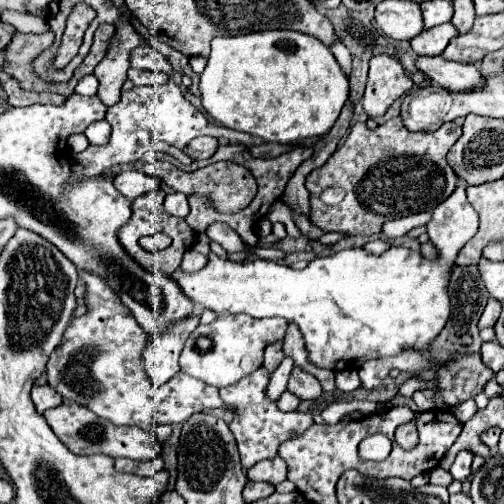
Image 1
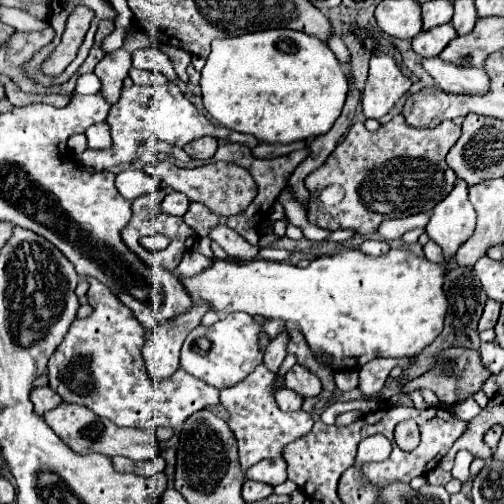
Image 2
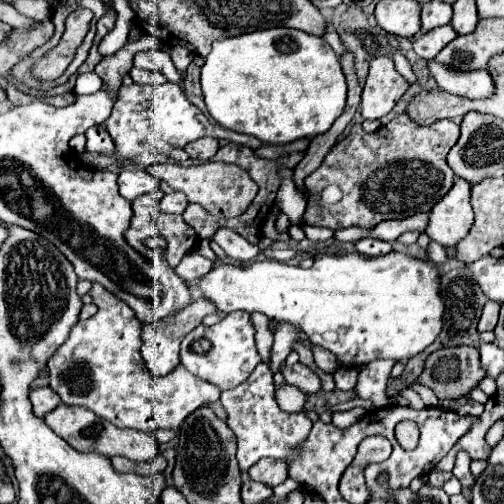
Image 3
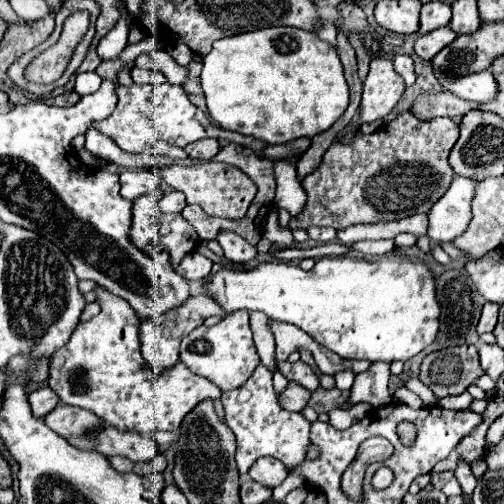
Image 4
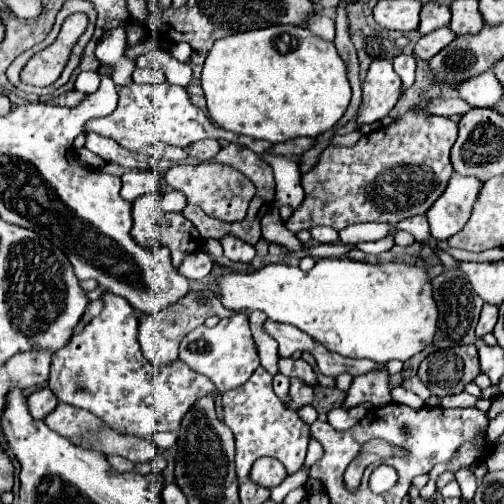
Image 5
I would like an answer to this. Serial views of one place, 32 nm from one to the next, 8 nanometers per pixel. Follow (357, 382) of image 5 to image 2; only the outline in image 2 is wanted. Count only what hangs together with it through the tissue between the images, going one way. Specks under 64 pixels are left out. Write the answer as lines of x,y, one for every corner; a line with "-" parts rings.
376,358
376,360
368,362
368,364
364,364
364,366
360,368
360,382
358,382
360,392
362,392
366,398
375,400
379,408
385,407
388,402
380,398
380,392
382,392
390,370
392,370
394,366
406,368
406,366
410,364
410,360
412,360
412,358
408,358
408,360

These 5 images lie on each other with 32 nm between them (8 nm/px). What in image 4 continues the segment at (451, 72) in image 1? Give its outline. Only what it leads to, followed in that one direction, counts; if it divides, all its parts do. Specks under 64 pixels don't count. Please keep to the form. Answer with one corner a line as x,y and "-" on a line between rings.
490,70
488,72
478,72
476,76
462,76
456,82
448,76
444,76
442,72
436,72
436,78
446,90
454,92
456,96
460,96
464,100
476,102
476,104
492,102
498,96
498,82
494,80

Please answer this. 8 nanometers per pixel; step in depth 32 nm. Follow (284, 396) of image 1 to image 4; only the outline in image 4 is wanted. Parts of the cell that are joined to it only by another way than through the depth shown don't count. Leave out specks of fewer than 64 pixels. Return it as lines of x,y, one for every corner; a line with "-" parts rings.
288,384
288,388
280,396
280,404
282,408
288,408
292,412
300,412
308,404
310,396
312,392
308,388
302,388
300,384

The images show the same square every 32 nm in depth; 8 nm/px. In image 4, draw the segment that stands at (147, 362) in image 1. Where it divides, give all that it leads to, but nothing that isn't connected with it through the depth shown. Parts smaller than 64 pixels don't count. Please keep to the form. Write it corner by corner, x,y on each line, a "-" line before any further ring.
198,294
198,296
190,296
184,304
180,304
178,308
172,308
170,312
166,312
164,316
160,316
158,320
150,320
144,318
140,324
140,342
142,342
142,356
144,360
150,364
150,368
154,372
162,372
166,368
170,368
172,364
178,362
178,348
182,338
192,332
196,326
200,326
208,316
228,316
228,312
224,312
224,308
220,308
220,304
210,296
210,294

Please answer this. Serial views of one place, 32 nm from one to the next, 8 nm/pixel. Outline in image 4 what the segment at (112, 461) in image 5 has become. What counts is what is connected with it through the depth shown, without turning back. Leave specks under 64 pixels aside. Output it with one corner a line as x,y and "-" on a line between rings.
112,456
112,458
108,458
108,460
110,460
110,464
112,464
118,472
134,472
134,468
136,468
134,462
130,462
128,458
122,458
122,456

